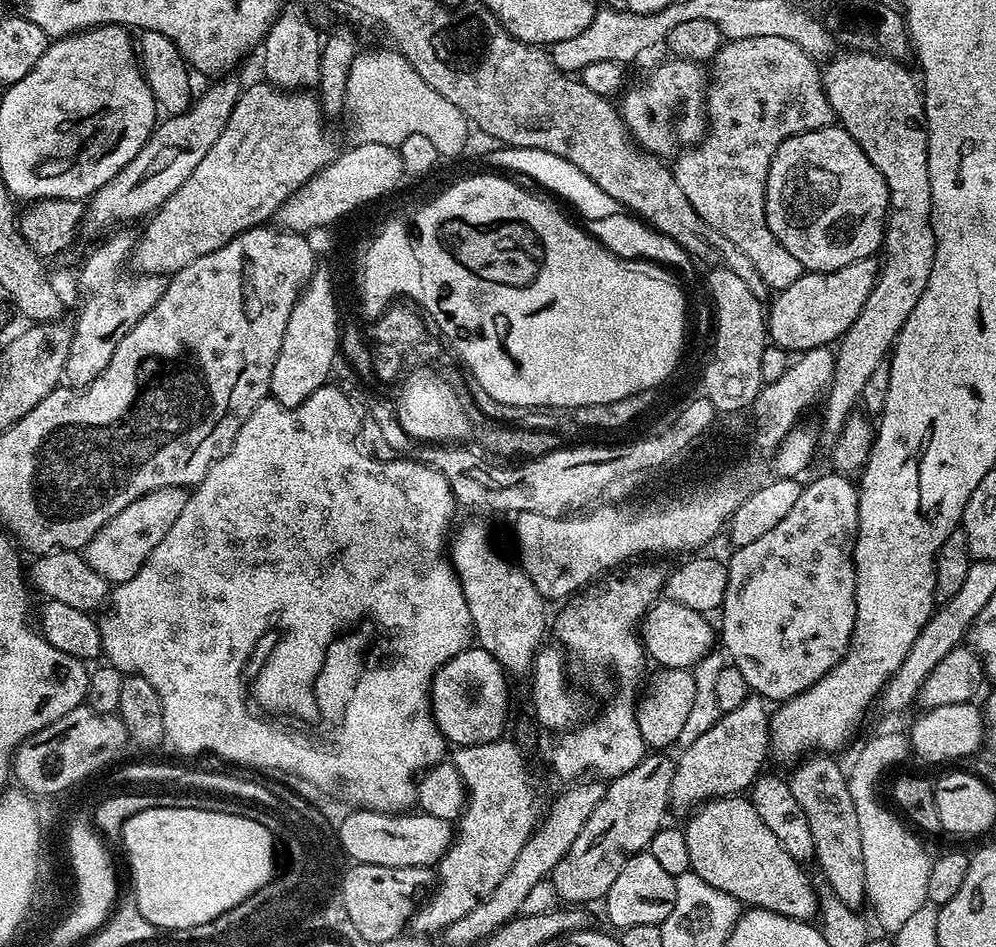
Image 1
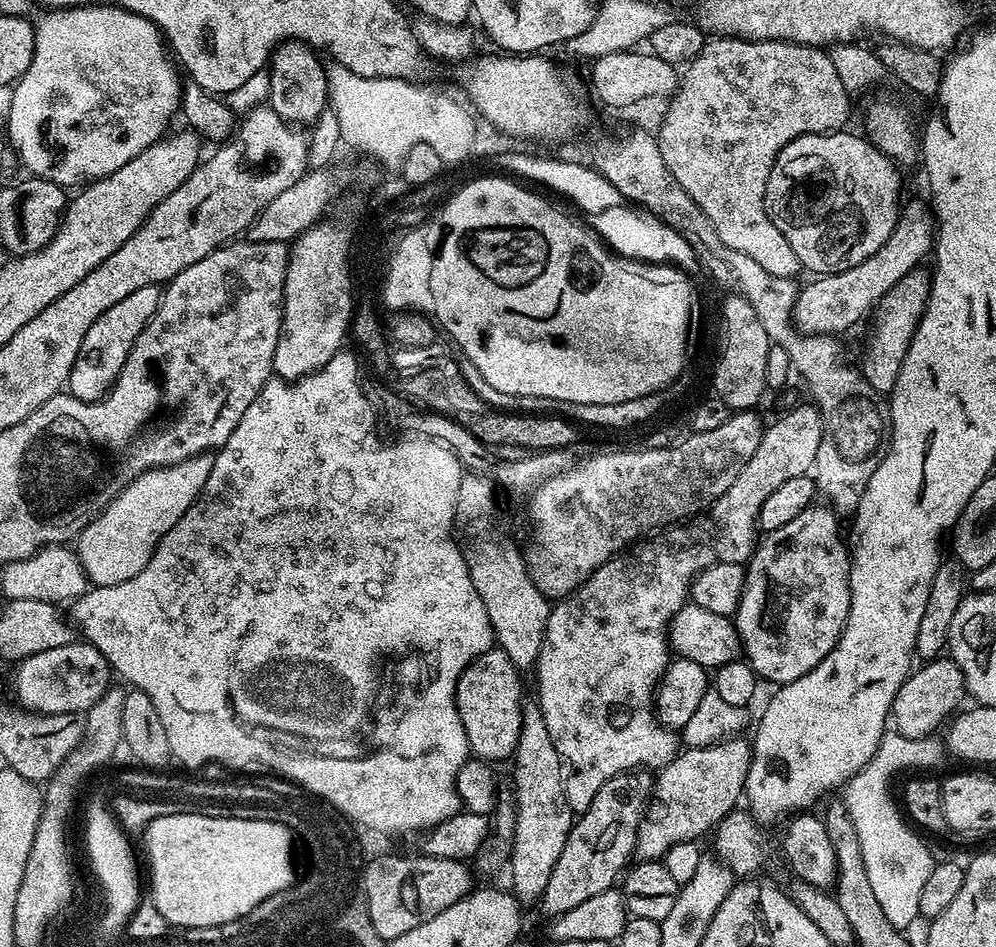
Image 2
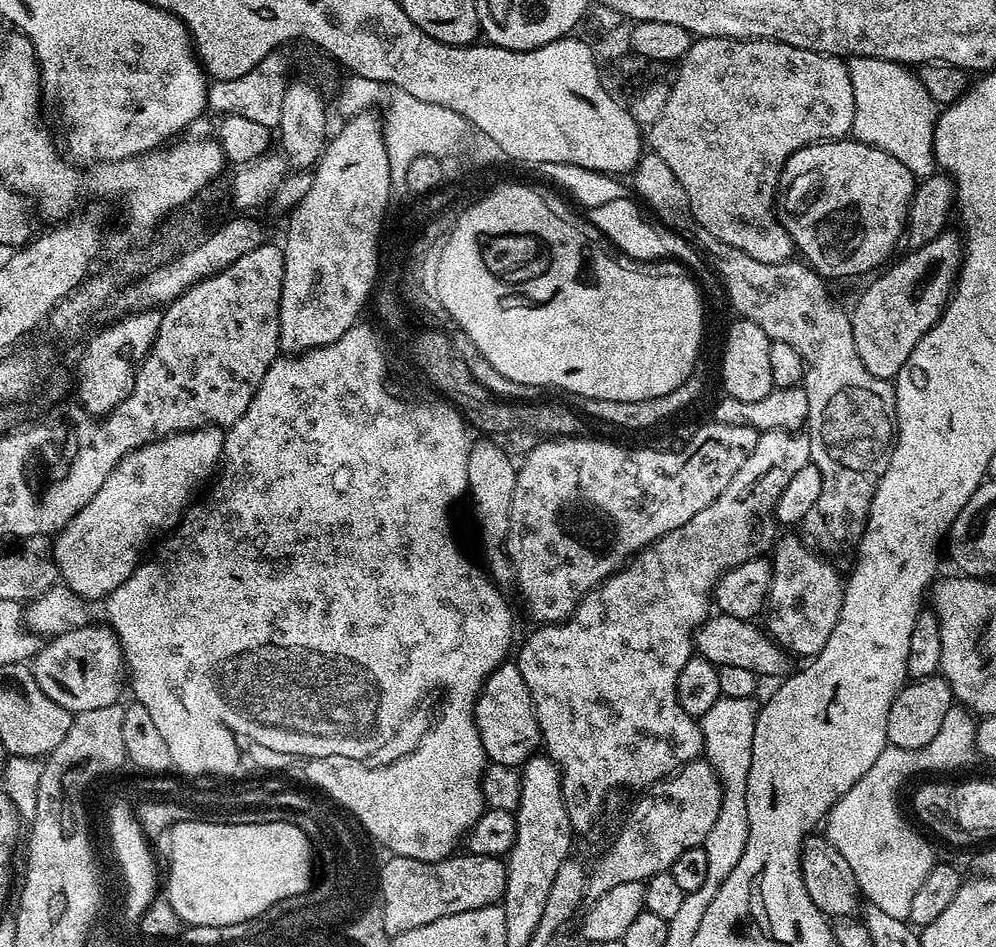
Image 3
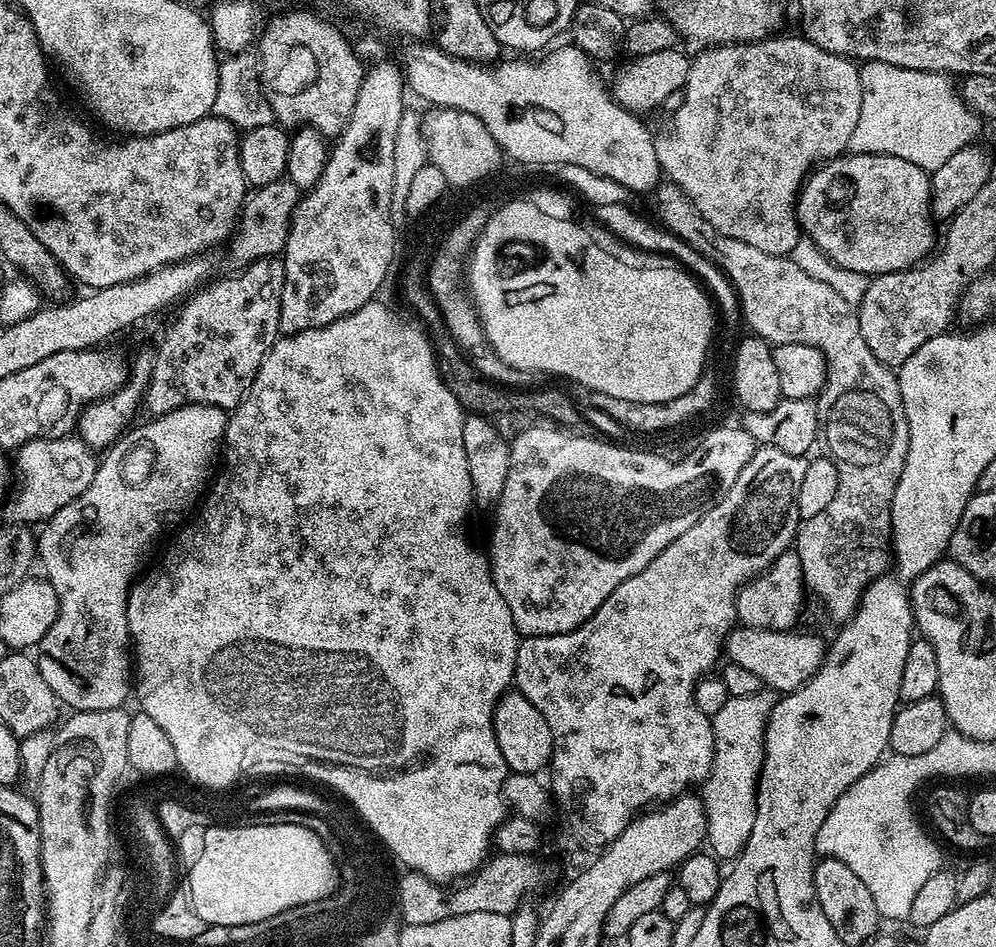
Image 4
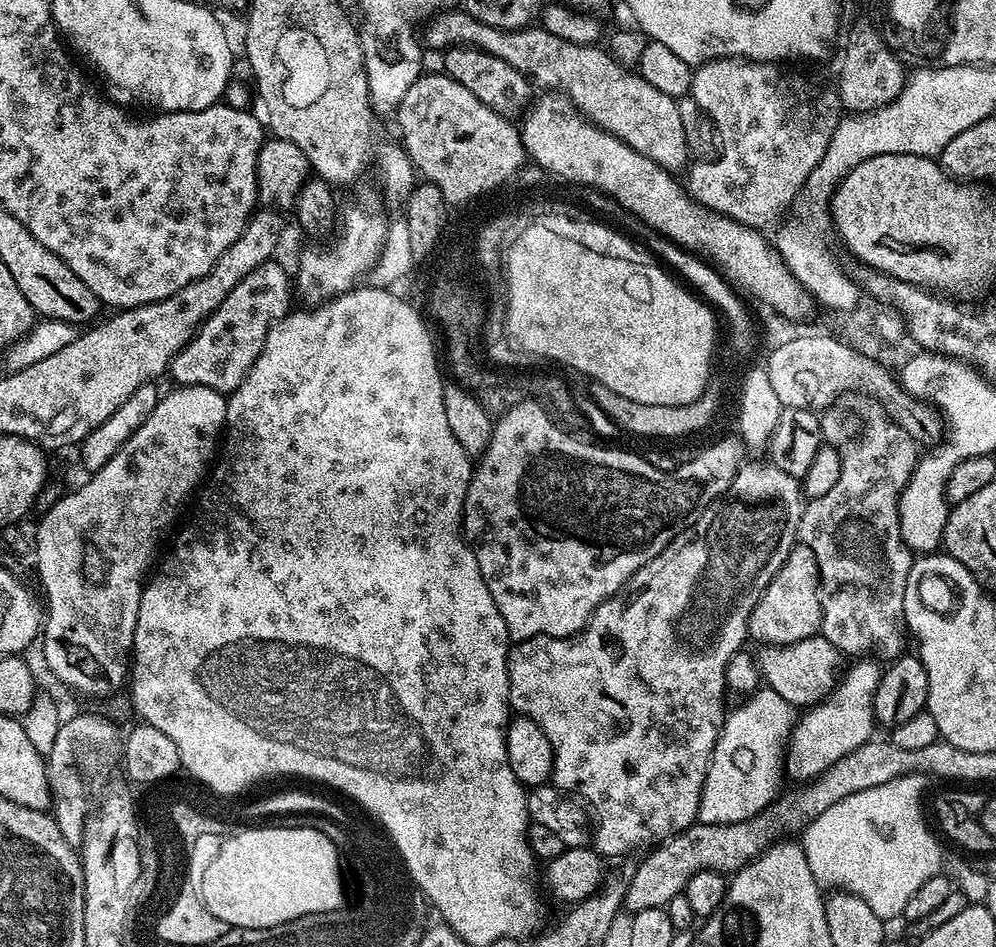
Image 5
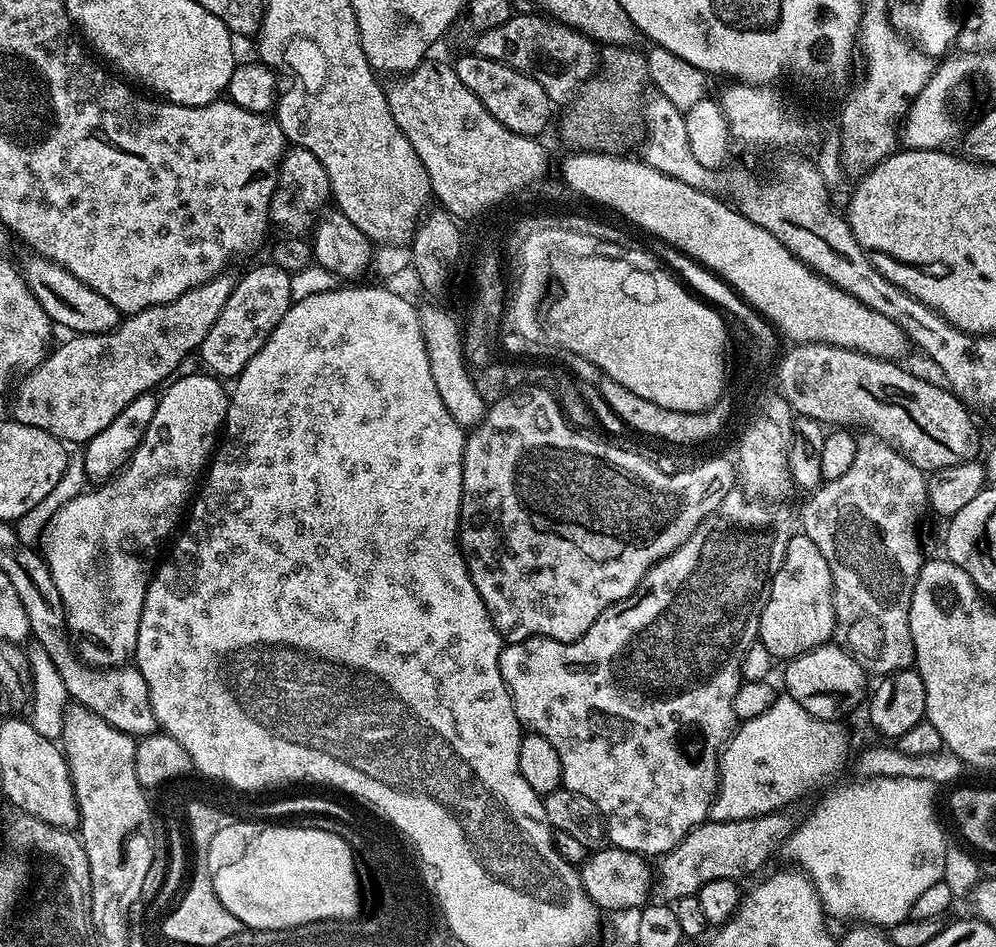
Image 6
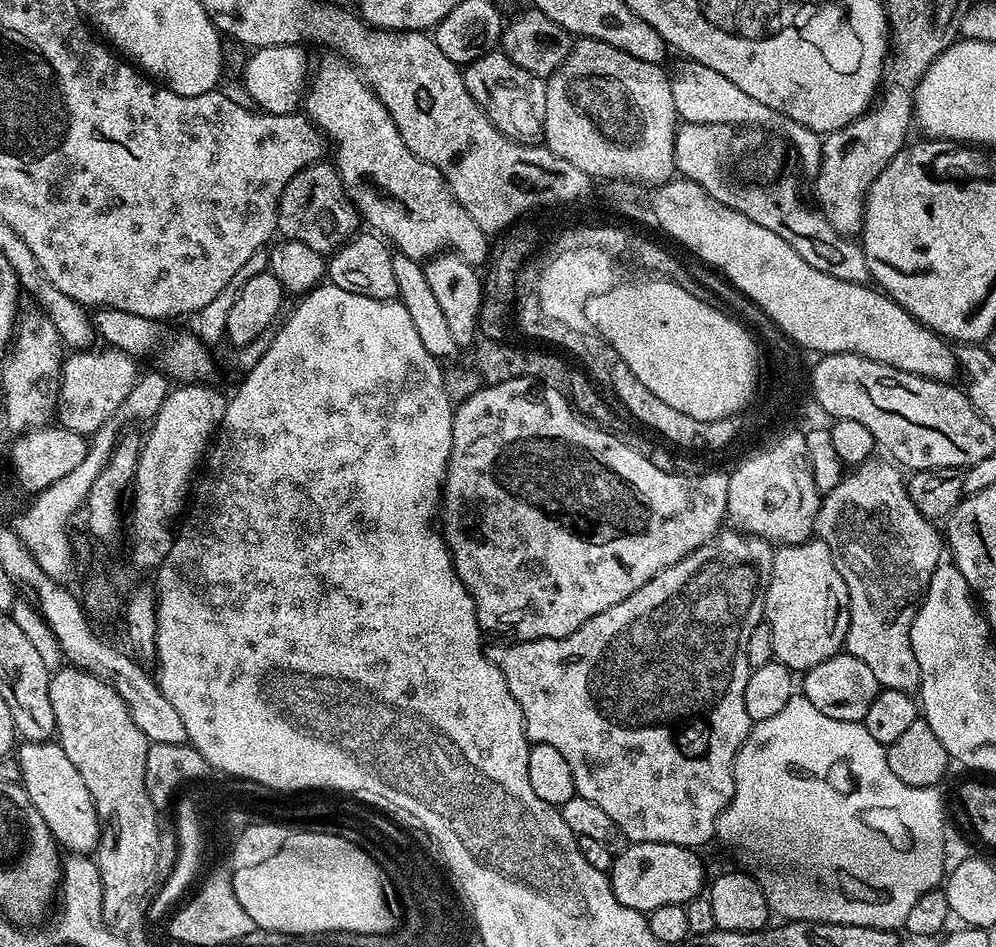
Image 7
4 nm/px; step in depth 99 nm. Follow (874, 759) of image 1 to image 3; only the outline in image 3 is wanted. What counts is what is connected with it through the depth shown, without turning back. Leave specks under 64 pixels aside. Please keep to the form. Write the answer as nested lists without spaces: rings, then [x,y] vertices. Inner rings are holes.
[[[954,706],[946,718],[942,718],[942,730],[934,734],[934,742],[918,750],[884,748],[874,766],[870,766],[870,770],[862,774],[852,789],[828,811],[828,841],[842,854],[842,858],[846,858],[846,862],[850,862],[850,870],[854,870],[863,899],[871,907],[890,914],[890,918],[908,920],[914,894],[922,886],[926,874],[930,874],[934,863],[931,846],[904,821],[903,814],[899,812],[896,791],[900,783],[915,772],[952,772],[977,759],[976,726],[977,721],[967,708]]]

